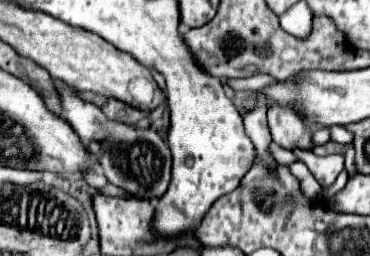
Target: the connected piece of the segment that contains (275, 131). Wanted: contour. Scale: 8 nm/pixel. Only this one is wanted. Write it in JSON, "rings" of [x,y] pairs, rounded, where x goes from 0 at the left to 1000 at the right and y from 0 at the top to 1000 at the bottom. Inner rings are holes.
{"rings":[[[768,426],[724,434],[724,496],[730,496],[741,559],[773,582],[789,582],[795,566],[816,582],[843,582],[838,512],[800,441],[768,434]]]}

